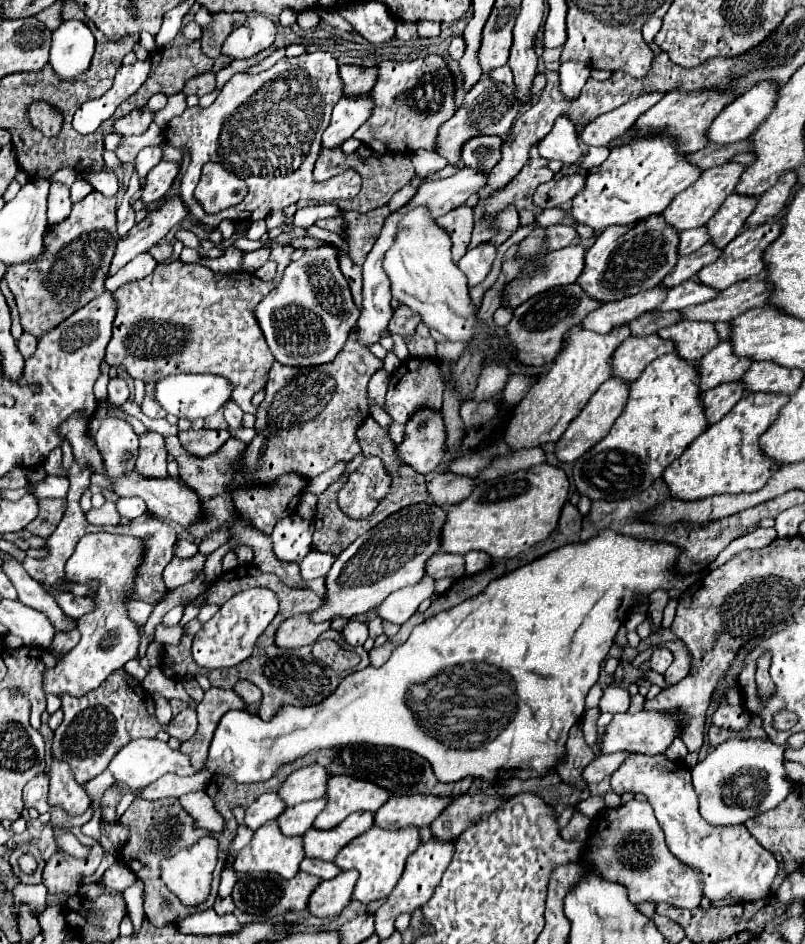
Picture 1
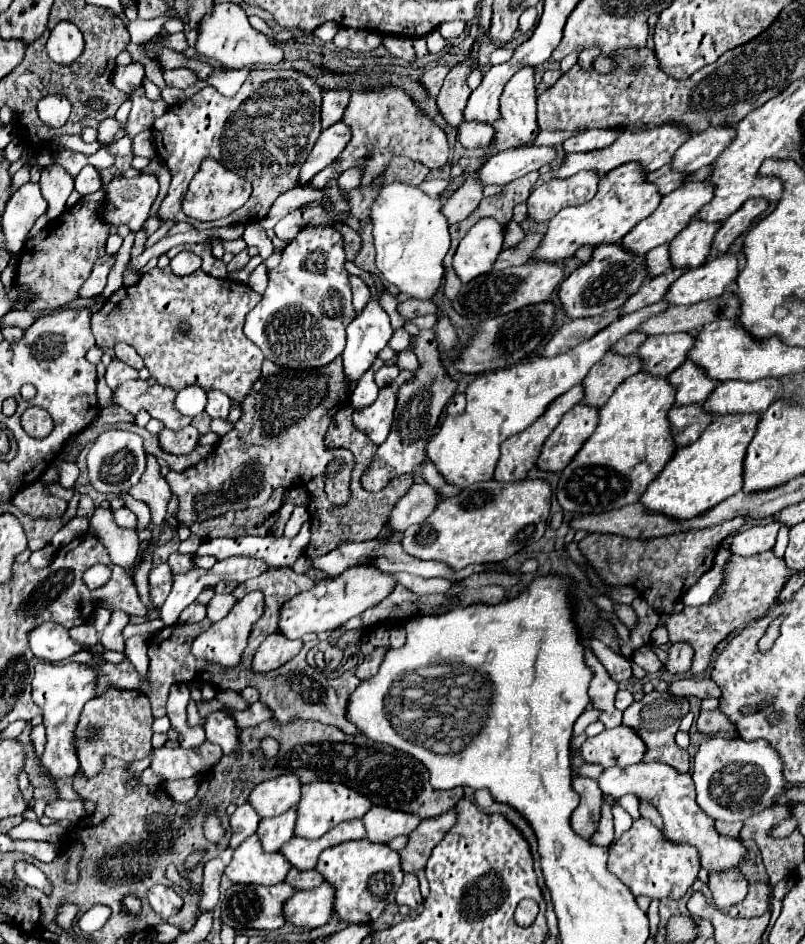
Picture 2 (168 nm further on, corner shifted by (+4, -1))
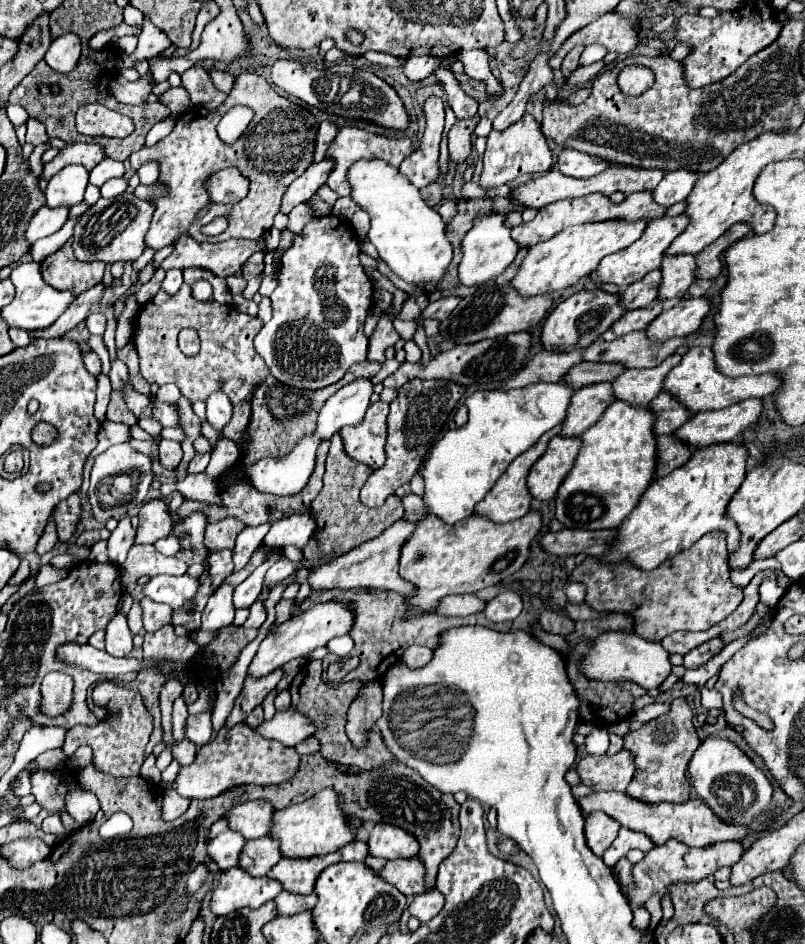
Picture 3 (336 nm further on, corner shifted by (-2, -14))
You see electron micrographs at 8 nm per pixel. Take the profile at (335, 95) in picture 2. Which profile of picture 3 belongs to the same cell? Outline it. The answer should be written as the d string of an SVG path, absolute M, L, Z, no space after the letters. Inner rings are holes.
M324 120L324 122L320 122L320 124L318 124L316 148L314 148L314 162L324 160L326 150L328 150L328 146L330 146L330 142L334 140L336 132L338 132L338 128L336 128L332 122L328 122L328 120Z

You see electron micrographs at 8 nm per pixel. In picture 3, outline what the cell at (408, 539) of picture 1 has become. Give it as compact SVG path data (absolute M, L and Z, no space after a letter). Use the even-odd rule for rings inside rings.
M326 602L326 604L314 604L312 608L308 608L306 612L298 612L296 616L292 616L290 620L286 620L284 624L280 624L276 630L272 630L260 644L250 668L248 668L248 676L252 678L262 678L268 676L270 672L282 668L286 662L298 658L298 656L306 656L312 650L326 646L330 638L334 636L342 636L348 634L350 628L354 624L354 612L346 606L346 604L338 604L338 602Z

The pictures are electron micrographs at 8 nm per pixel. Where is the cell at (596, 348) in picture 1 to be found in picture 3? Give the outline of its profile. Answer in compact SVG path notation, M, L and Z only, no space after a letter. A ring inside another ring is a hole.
M562 426L552 428L552 432L544 434L528 452L520 454L520 456L506 468L504 476L500 476L500 480L494 484L492 492L488 492L488 496L486 496L480 504L476 504L476 512L474 512L474 514L482 516L482 518L488 518L488 520L492 520L492 522L510 522L510 520L522 518L522 516L530 510L530 500L532 500L530 494L528 494L528 488L526 488L526 476L528 476L532 464L544 454L548 440L550 440L552 436L556 436L556 434L560 432L560 428L562 428Z

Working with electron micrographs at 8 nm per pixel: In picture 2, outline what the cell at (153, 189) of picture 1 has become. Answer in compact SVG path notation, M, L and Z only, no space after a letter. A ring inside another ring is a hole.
M142 173L134 179L114 177L106 185L106 203L102 205L102 219L110 225L128 223L130 231L138 231L150 217L150 207L158 195L158 177Z

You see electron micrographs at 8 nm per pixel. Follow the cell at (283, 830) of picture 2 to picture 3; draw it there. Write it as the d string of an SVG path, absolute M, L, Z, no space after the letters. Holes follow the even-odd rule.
M264 836L258 840L248 840L244 844L244 852L240 854L238 868L244 868L250 876L264 876L278 860L280 860L280 844L278 840Z

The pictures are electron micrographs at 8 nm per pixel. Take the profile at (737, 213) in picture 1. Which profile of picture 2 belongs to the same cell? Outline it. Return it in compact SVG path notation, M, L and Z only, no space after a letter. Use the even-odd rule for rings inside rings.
M692 221L686 231L674 237L670 243L672 267L700 267L710 257L710 239L722 223L702 223Z

